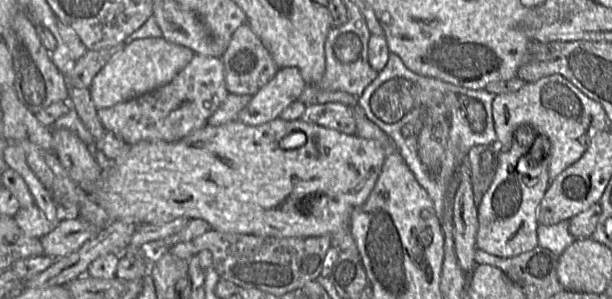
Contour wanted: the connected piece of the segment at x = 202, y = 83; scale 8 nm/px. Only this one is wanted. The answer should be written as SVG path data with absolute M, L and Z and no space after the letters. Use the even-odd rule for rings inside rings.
M196 54L168 84L112 107L97 109L97 116L105 130L113 132L129 146L141 141L176 142L205 126L228 93L221 58Z

